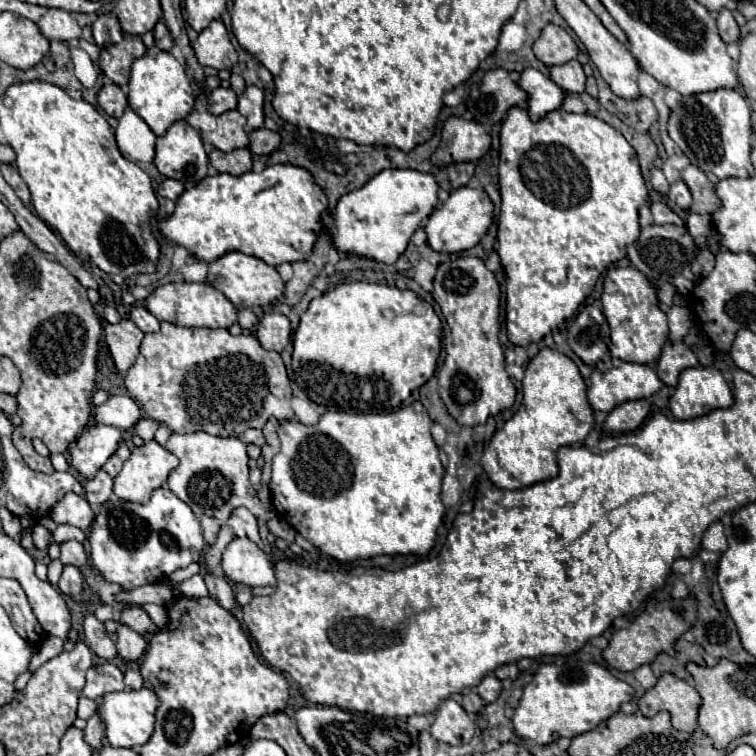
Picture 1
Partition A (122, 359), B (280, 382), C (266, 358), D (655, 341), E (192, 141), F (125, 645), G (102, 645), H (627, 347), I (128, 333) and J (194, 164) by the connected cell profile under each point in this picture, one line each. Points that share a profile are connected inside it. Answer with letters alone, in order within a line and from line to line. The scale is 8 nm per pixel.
A I
B C
D H
E J
F
G

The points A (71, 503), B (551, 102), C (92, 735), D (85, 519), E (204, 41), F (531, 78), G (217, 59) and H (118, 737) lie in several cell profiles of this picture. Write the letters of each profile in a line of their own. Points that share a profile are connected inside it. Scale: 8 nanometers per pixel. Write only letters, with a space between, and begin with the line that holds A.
A D
B F
C
E G
H

